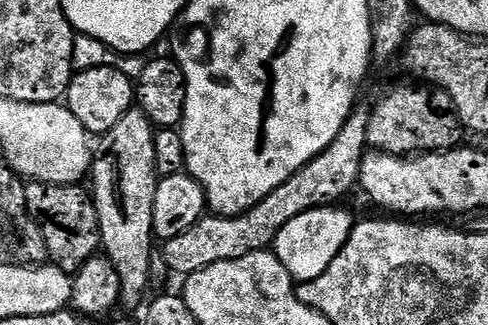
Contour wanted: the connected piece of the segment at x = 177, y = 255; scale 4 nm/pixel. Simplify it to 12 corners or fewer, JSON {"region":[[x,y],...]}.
{"region":[[369,111],[238,216],[203,215],[165,241],[185,278],[267,251],[292,218],[359,187]]}

